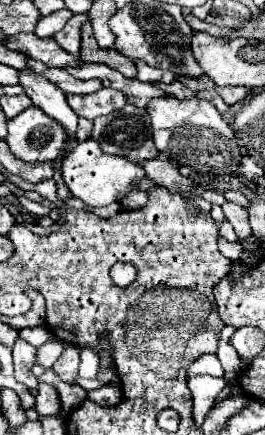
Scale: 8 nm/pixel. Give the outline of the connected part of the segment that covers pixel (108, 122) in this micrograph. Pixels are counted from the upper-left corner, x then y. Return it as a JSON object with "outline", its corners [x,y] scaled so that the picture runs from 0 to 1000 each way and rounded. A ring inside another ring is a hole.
{"outline":[[[475,241],[468,251],[370,269],[355,278],[355,297],[347,297],[347,320],[362,320],[385,338],[392,352],[415,356],[460,356],[475,366],[491,366],[498,375],[543,375],[558,366],[589,366],[596,343],[581,338],[574,324],[574,301],[566,301],[566,269],[551,251],[521,251],[506,241]]]}

